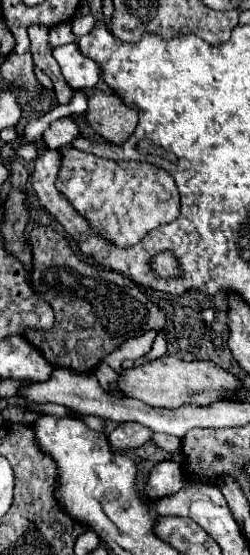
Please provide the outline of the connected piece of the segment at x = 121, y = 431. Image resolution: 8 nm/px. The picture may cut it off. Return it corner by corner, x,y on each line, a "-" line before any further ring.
122,423
114,431
110,431
108,439
114,449
126,451
126,449
136,449
142,447
144,443
152,441
152,429
146,429
144,425
138,423

